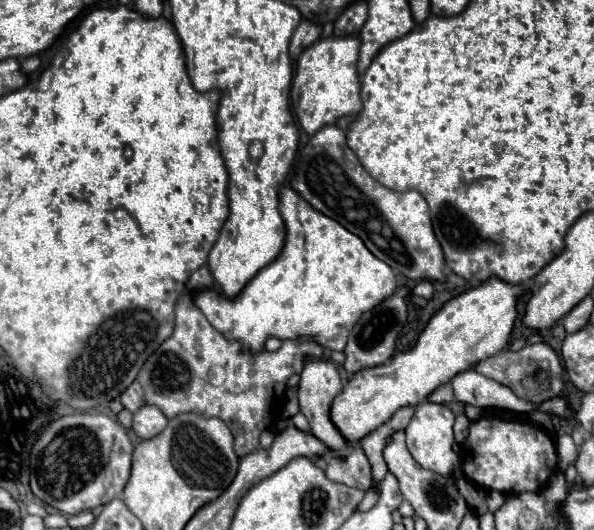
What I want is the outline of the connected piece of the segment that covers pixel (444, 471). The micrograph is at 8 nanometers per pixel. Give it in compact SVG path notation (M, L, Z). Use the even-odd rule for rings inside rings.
M422 402L416 408L414 418L410 420L406 432L408 432L408 450L412 452L412 458L422 466L428 468L440 476L452 476L458 480L462 476L462 464L452 450L452 426L454 426L454 414L450 412L448 406L444 404L432 404L432 402Z

